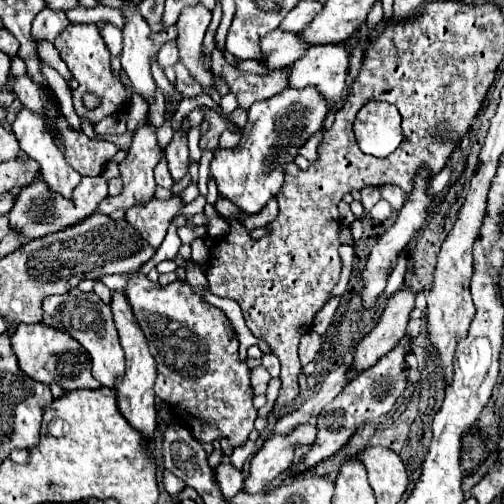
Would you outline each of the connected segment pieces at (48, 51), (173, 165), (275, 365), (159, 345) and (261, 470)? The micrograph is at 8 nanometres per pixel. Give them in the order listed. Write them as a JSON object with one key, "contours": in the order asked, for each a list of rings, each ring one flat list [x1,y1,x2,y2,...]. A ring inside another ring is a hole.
{"contours":[[[40,40,40,42,38,42,38,54,40,54,40,58,42,58,46,64,50,64,56,72,60,72,60,76,66,78,66,82,72,80,72,72,68,70,66,62,62,60,62,56,60,56,60,52,58,52,58,48,56,48,54,44,50,44,50,42,46,42,46,40]],[[176,128,170,144,166,146,166,162,168,162,168,168,170,168,174,182,180,182,186,174,186,166,188,166,186,140,188,140,188,132,184,128]],[[264,354,262,356,262,364,270,372,272,378,278,378,278,374,280,374,280,362,278,362,278,358,274,354]],[[140,274,132,276,124,292,158,364,156,396,168,402,184,422,190,422,188,428,202,442,230,438,232,446,244,444,254,430,256,408,252,406,250,370,238,358,238,338,224,312,196,296,182,280,160,286]],[[302,424,288,436,272,436,264,442,264,446,252,456,250,472,244,476,242,492,256,494,270,486,270,482,290,468,294,458,296,444,312,444,316,438,316,426]]]}

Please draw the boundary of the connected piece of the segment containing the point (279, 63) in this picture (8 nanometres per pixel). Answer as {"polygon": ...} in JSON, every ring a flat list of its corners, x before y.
{"polygon":[[272,30,260,38,262,62,268,68,286,68,292,60,298,60,304,54,304,48,308,48,308,44,296,40,296,34,284,30]]}

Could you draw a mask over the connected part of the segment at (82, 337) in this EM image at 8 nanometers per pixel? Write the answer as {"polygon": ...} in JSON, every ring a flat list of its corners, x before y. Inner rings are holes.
{"polygon":[[74,288,72,292,66,294,56,294,56,296,48,296,42,304,44,316,42,322,46,326,58,328,66,334,70,334,74,340,78,340,92,358,92,376,102,382,104,386,112,388,116,376,120,376,120,372,124,370,124,350,120,346,118,340,118,332,112,320,112,310,108,304,104,304,94,292,84,294,78,288]]}

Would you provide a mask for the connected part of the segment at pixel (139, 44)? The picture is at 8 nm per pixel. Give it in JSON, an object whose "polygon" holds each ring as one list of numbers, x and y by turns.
{"polygon":[[124,8,122,14,128,20,124,28,124,50,120,58,122,70,130,78,132,88,148,104,152,104,156,92,156,82,152,80,152,60,164,42,176,38,176,26,168,26,156,34,138,12]]}

